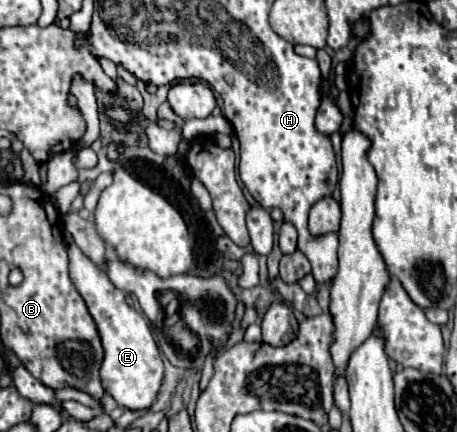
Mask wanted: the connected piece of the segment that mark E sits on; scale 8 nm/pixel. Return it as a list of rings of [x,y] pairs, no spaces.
[[[64,233],[64,243],[68,247],[70,279],[76,285],[78,293],[82,293],[82,299],[86,301],[88,311],[94,317],[102,337],[104,345],[104,363],[100,367],[102,387],[106,389],[106,393],[114,397],[114,401],[120,407],[132,411],[150,409],[158,399],[158,391],[164,377],[164,365],[146,319],[124,301],[124,293],[112,285],[108,275],[78,249],[70,233]]]

